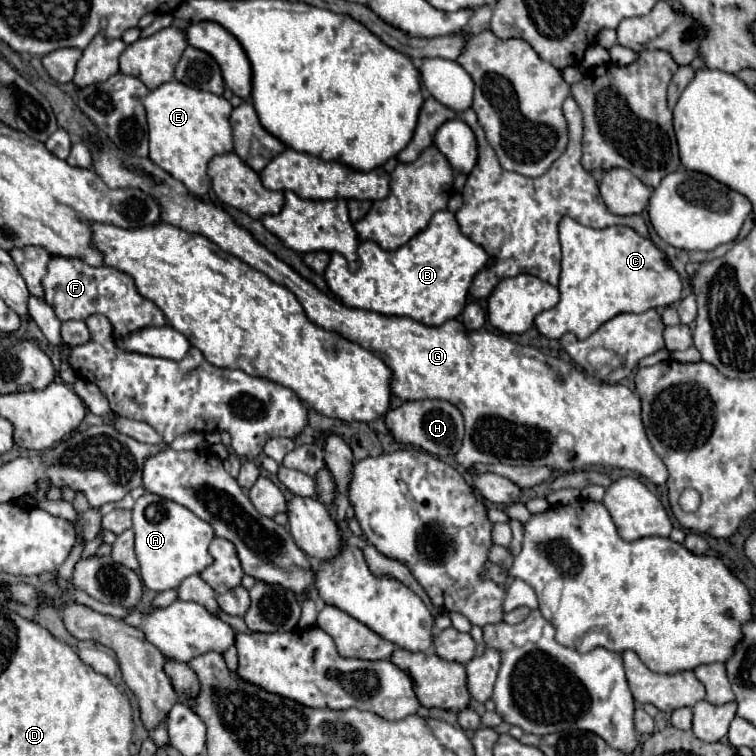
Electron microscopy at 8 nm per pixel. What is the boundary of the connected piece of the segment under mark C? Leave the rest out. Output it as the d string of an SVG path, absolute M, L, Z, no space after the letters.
M563 217L561 231L561 299L553 309L535 317L535 327L549 339L561 339L565 333L575 333L587 339L605 321L619 313L645 313L657 307L671 307L681 299L681 277L651 239L639 235L627 225L613 225L605 229L585 227L571 217Z

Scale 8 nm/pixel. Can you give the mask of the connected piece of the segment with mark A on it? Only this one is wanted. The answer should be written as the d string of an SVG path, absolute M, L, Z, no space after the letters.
M145 493L133 507L133 531L135 531L135 555L141 565L141 579L145 587L153 591L177 589L183 579L199 575L213 563L209 543L215 537L213 527L191 513L187 507L163 499L155 493Z

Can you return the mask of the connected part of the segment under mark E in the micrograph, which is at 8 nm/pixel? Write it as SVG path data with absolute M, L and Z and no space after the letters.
M177 79L149 91L141 101L149 125L149 159L185 183L193 195L207 195L211 191L211 177L207 175L209 159L233 151L233 131L229 123L231 103L225 97L187 87Z

